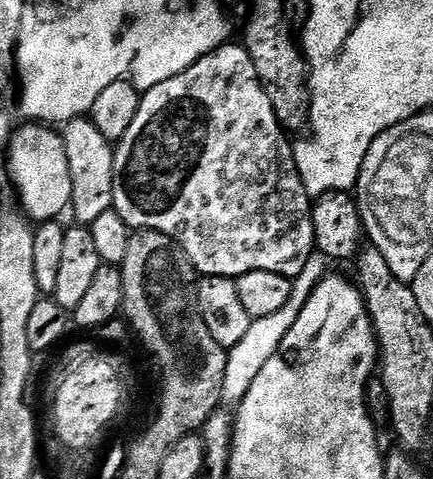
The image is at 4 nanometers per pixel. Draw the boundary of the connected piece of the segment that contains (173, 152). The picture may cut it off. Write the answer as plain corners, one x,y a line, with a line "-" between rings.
222,45
211,54
199,59
188,71
181,72
169,81
161,81
161,85
153,85
153,89
142,92
137,117
133,117
133,125
125,132
115,147
113,161
113,209
127,222
128,228
141,231
156,231
168,235
175,240
188,263
200,276
220,275
226,279
236,280
245,273
277,273
286,279
294,280
307,267
311,259
311,251
316,250
313,221
311,220
312,196
307,194
305,185
299,176
295,164
295,148
292,140
287,140
284,128
280,127
273,107
260,83
253,61
247,53
246,46
229,47

